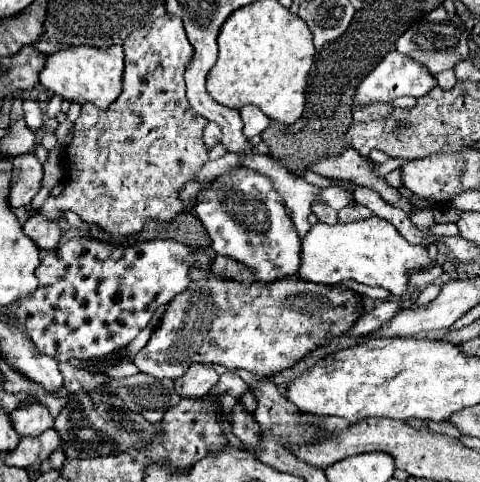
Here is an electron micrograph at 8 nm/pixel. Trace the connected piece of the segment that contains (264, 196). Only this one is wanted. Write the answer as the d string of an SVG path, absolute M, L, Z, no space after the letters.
M237 167L229 175L215 179L207 191L199 193L195 213L213 239L213 251L249 265L251 273L255 273L253 281L257 285L297 275L301 239L291 217L285 213L281 197L267 177L245 167Z

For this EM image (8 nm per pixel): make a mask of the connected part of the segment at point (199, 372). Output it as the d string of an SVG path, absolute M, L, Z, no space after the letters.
M195 363L187 373L175 381L175 391L185 399L197 399L207 395L219 381L219 373L207 365Z

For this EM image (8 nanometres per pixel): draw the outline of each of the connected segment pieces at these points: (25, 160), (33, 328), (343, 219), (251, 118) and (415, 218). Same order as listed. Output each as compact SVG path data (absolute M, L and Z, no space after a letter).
M33 153L13 157L13 177L7 195L9 207L15 209L31 203L31 199L41 187L41 179L43 179L43 165Z
M75 237L43 257L37 269L37 291L33 297L11 305L9 311L17 317L15 325L25 327L35 347L59 363L105 357L127 347L147 327L159 305L167 305L189 287L191 267L207 271L213 259L213 251L199 251L173 239L115 247L89 237Z
M351 203L341 209L338 213L340 223L348 223L368 218L372 212L365 206Z
M247 105L239 113L241 113L241 119L243 119L243 135L247 139L263 133L269 127L269 117L265 117L261 113L261 109L255 109L255 107Z
M430 209L417 210L410 218L412 223L421 230L428 230L435 224L433 213Z

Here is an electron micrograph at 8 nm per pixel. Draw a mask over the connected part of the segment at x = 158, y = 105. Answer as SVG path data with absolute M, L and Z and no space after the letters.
M171 13L155 19L147 27L133 31L123 43L123 49L125 75L119 99L107 111L101 111L95 105L83 105L81 115L75 121L73 139L67 149L63 149L63 193L57 197L49 195L39 209L39 213L51 221L61 223L65 221L65 211L73 211L85 223L95 223L111 235L135 235L143 229L147 219L173 221L179 211L183 211L183 201L179 199L181 189L189 181L195 181L199 169L209 161L203 143L207 119L199 117L185 97L183 73L191 63L193 49L187 41L181 19Z

